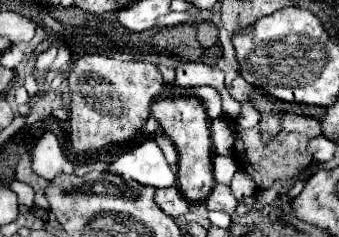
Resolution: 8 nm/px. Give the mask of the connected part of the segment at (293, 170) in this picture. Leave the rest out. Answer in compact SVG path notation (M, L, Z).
M284 115L282 131L278 133L278 137L272 143L262 143L260 131L256 127L248 129L248 131L238 129L234 153L240 161L240 167L252 175L252 179L258 187L272 187L276 179L290 179L312 163L312 155L308 155L306 147L308 147L308 141L314 139L316 135L322 135L318 119L300 117L300 115Z

